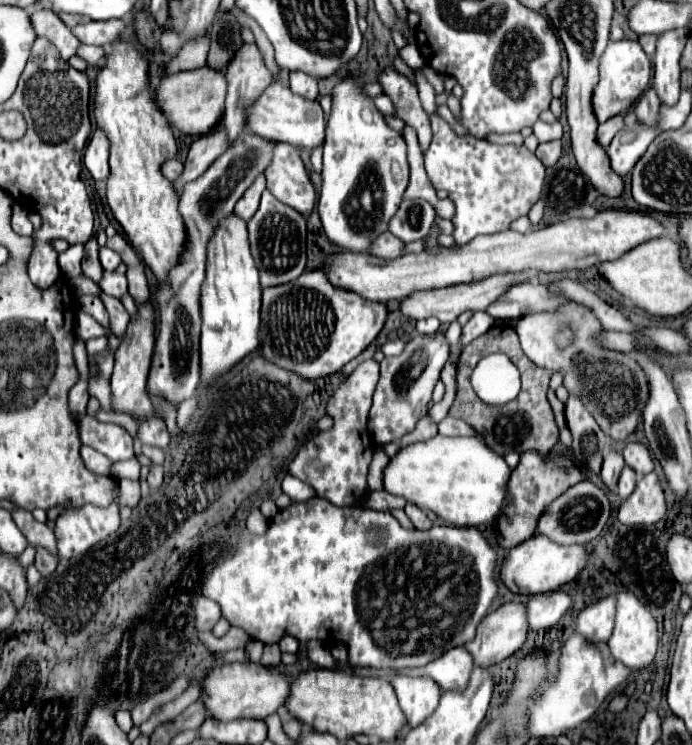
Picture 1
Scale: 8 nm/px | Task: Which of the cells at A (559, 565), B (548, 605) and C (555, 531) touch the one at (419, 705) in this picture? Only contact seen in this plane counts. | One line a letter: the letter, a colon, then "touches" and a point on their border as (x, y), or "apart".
A: apart
B: apart
C: apart

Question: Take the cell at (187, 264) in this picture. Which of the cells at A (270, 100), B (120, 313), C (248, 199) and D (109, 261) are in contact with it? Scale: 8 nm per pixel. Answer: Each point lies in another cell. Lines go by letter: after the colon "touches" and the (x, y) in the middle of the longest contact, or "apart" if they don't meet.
A: touches (260, 136)
B: apart
C: touches (245, 191)
D: apart

